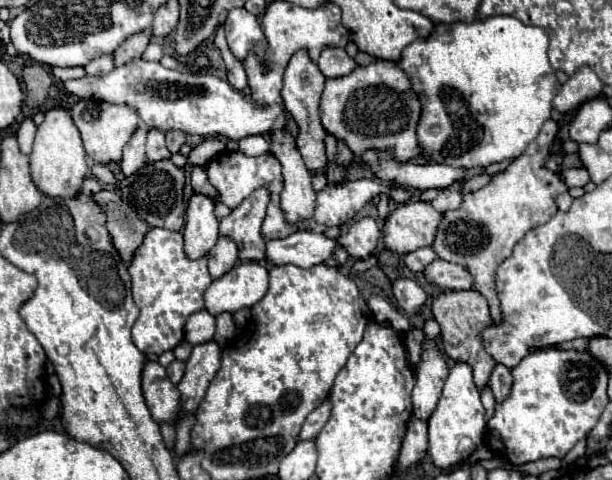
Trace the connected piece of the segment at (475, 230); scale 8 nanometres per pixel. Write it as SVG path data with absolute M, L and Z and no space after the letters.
M552 118L546 120L538 138L526 148L522 156L512 160L506 170L494 174L484 188L466 194L460 208L444 212L432 244L432 250L438 258L458 266L466 264L474 278L476 290L488 300L494 322L500 322L500 302L494 292L494 268L510 258L514 244L530 228L548 222L558 212L556 198L568 190L560 178L560 172L552 172L544 166L544 162L550 158L556 130L556 122Z

